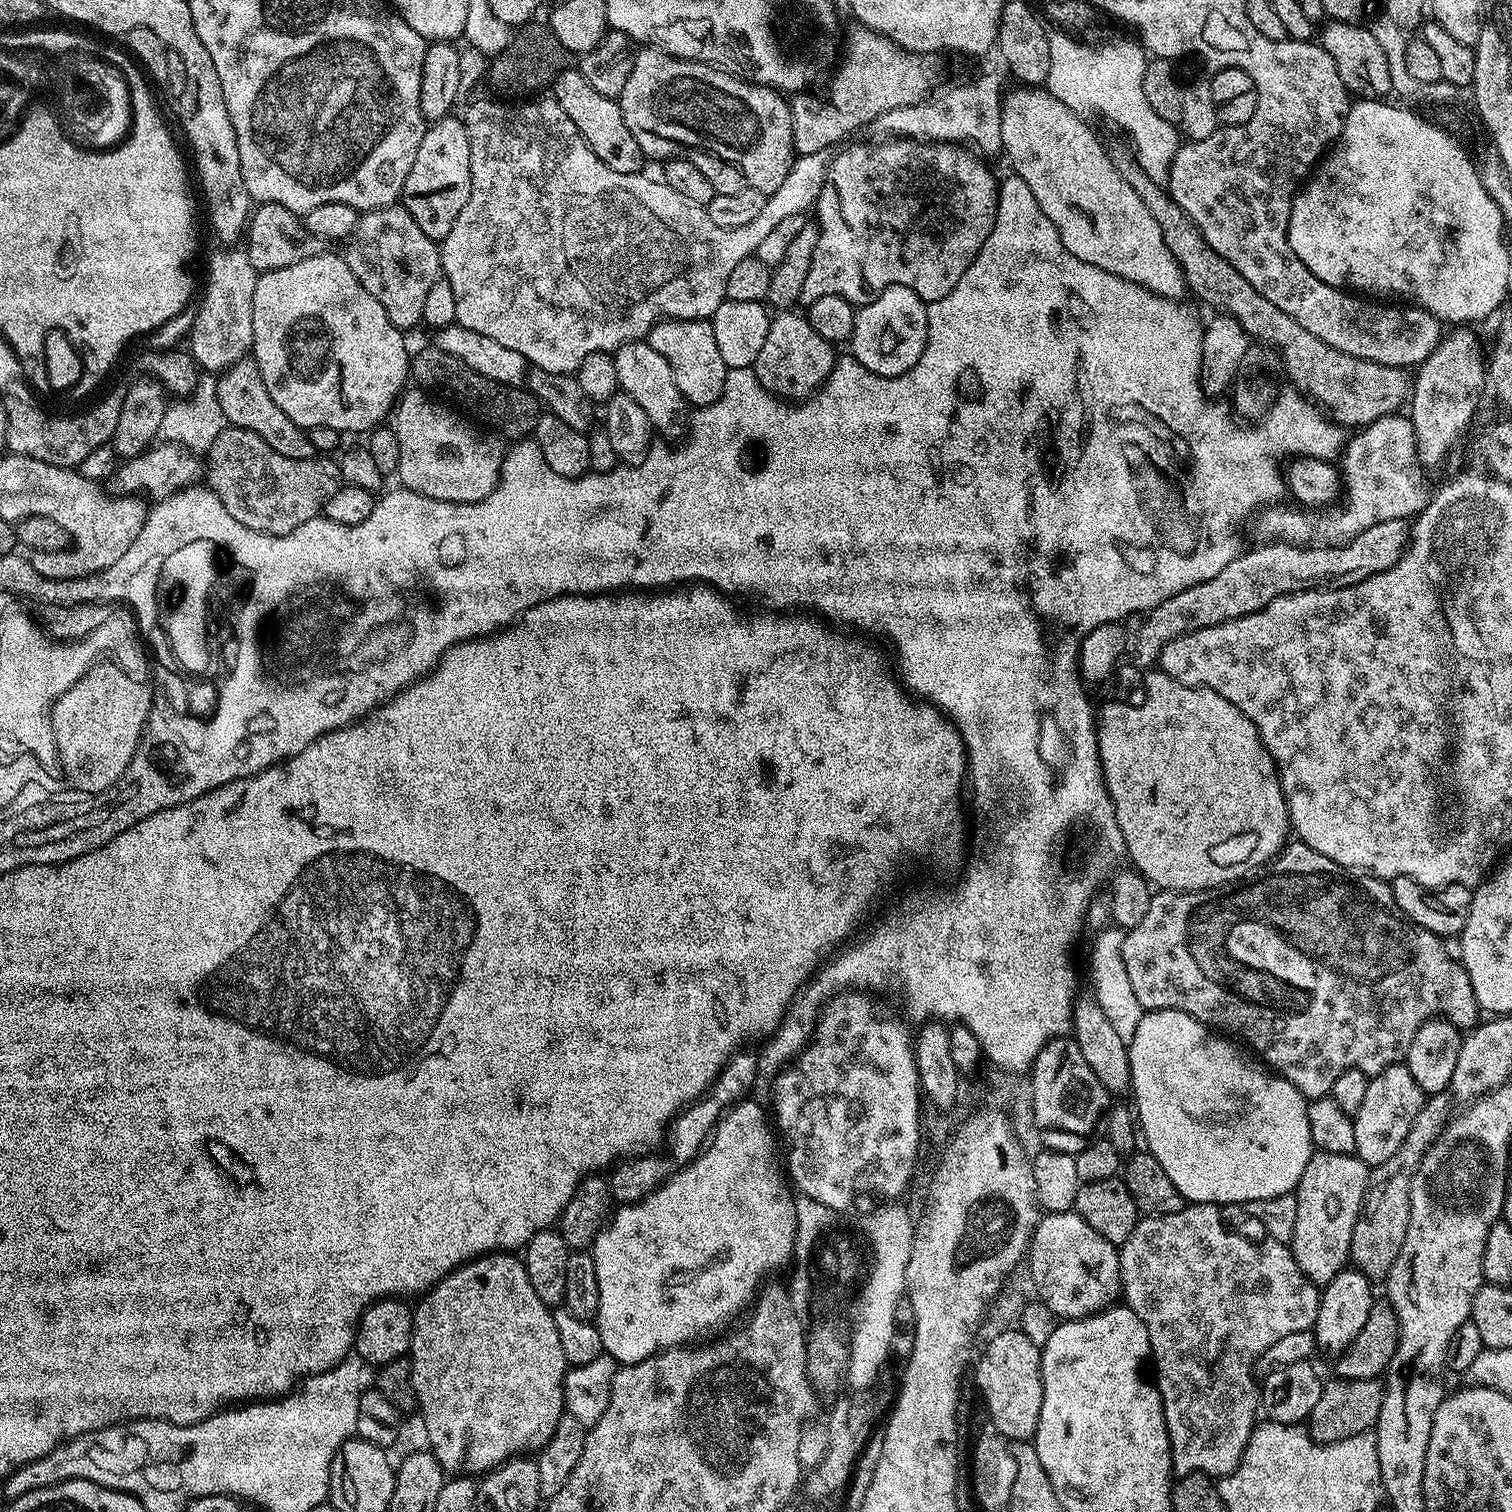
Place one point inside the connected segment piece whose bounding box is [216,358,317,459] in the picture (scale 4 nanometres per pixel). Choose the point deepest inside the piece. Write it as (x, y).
(246, 403)

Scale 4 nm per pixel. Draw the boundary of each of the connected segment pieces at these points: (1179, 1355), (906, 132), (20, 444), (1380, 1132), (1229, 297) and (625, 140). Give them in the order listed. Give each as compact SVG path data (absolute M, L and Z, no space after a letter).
M1295 1195L1275 1196L1274 1198L1255 1200L1245 1204L1227 1205L1226 1212L1229 1212L1230 1215L1240 1216L1245 1212L1250 1219L1257 1220L1268 1231L1268 1236L1272 1240L1264 1240L1261 1244L1255 1244L1254 1241L1247 1240L1246 1237L1239 1236L1236 1232L1231 1232L1224 1225L1220 1212L1221 1209L1215 1204L1189 1203L1174 1214L1144 1216L1137 1219L1136 1229L1132 1231L1130 1238L1126 1238L1126 1242L1119 1245L1118 1248L1122 1300L1127 1308L1134 1310L1134 1314L1138 1314L1138 1318L1142 1318L1142 1326L1146 1326L1146 1334L1150 1338L1150 1364L1151 1367L1156 1367L1154 1383L1162 1398L1166 1430L1168 1431L1170 1450L1172 1451L1172 1471L1177 1477L1201 1472L1213 1478L1223 1478L1240 1465L1242 1454L1250 1442L1250 1434L1258 1423L1256 1408L1258 1412L1261 1407L1257 1381L1256 1384L1252 1381L1256 1360L1268 1347L1273 1346L1286 1334L1311 1329L1318 1318L1321 1289L1308 1280L1306 1274L1302 1274L1302 1270L1298 1270L1298 1262L1294 1262L1291 1247L1288 1245L1294 1234L1294 1218L1298 1215L1298 1202Z
M980 76L969 84L960 84L949 92L933 95L921 104L894 110L890 123L897 137L937 144L955 144L975 150L989 158L1003 149L1002 144L1002 92L996 76Z
M116 388L105 400L100 400L89 412L77 416L47 416L40 408L24 400L3 401L6 410L7 451L17 456L34 458L38 462L50 462L59 468L76 468L91 452L105 447L118 426L118 414L122 414L125 389Z
M1401 1062L1394 1066L1386 1066L1376 1076L1371 1077L1366 1086L1366 1094L1362 1106L1354 1113L1354 1146L1355 1155L1363 1164L1375 1166L1386 1162L1397 1152L1398 1146L1410 1134L1410 1126L1414 1126L1414 1118L1422 1110L1426 1094L1414 1082L1414 1074L1410 1074L1407 1063Z
M1115 151L1111 153L1111 158L1116 163L1118 174L1122 174L1122 178L1126 178L1126 182L1130 182L1130 186L1134 186L1138 198L1142 198L1142 202L1146 202L1150 215L1158 222L1159 228L1162 229L1162 238L1166 242L1166 250L1170 250L1170 254L1174 254L1178 266L1184 272L1187 289L1193 292L1202 303L1216 308L1212 310L1235 318L1238 326L1242 326L1245 335L1253 341L1261 340L1262 343L1269 344L1269 346L1264 346L1279 353L1282 357L1283 375L1292 379L1291 387L1295 391L1307 396L1313 404L1323 409L1335 423L1348 430L1359 430L1365 424L1372 424L1383 416L1399 413L1403 409L1400 408L1403 404L1405 407L1410 396L1410 376L1405 369L1382 366L1378 362L1370 362L1362 358L1354 358L1350 354L1342 354L1342 350L1334 350L1334 346L1326 346L1326 342L1322 342L1322 338L1314 338L1314 334L1310 334L1310 330L1305 330L1303 326L1298 326L1298 322L1294 322L1294 318L1290 318L1290 314L1282 314L1282 310L1278 310L1278 306L1274 306L1274 302L1270 302L1270 298L1262 298L1262 294L1258 294L1258 290L1254 290L1254 286L1250 286L1250 282L1246 282L1246 278L1242 278L1242 274L1238 274L1238 270L1234 270L1234 266L1230 266L1230 262L1226 262L1226 258L1222 258L1212 249L1210 242L1206 242L1206 238L1202 238L1198 226L1194 226L1194 222L1186 212L1173 202L1165 185L1163 183L1155 184L1157 181L1140 169L1140 163L1136 159L1129 153L1127 156L1124 152Z
M569 70L561 74L550 92L558 106L566 110L570 122L578 126L590 150L594 150L594 154L598 154L598 158L602 158L602 162L606 162L610 170L618 170L618 174L634 174L643 169L642 166L646 163L644 151L638 146L634 134L630 134L630 126L626 126L626 118L622 118L620 105L613 97L598 94L598 90L594 90L594 86L590 86L590 82L582 78L579 70Z

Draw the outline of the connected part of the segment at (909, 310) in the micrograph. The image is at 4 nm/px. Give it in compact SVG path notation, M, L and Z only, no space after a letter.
M890 286L874 302L856 308L851 359L879 376L901 376L922 358L928 341L928 304L906 286Z

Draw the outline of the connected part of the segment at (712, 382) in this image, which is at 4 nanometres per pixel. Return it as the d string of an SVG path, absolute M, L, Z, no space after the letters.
M661 320L655 324L646 337L648 344L670 362L670 370L674 370L674 382L678 382L678 390L685 401L693 409L705 408L722 394L726 386L728 366L722 360L721 351L714 340L714 330L708 320Z

